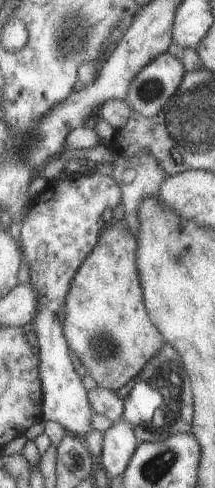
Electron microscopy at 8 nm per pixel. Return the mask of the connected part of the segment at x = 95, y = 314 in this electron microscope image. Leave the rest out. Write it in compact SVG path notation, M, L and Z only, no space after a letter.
M112 220L110 227L104 227L101 231L98 244L89 252L88 256L84 259L84 262L80 265L80 268L76 271L74 278L72 279L72 286L68 291L68 296L66 296L66 315L63 322L63 333L70 347L70 352L74 352L81 362L81 364L86 368L87 374L90 375L102 388L107 388L108 390L116 392L132 380L138 373L143 370L144 365L156 354L160 352L160 348L164 346L164 336L161 332L158 332L154 328L154 324L150 322L148 318L148 310L144 304L142 285L140 284L140 277L138 274L138 267L136 266L136 246L137 238L124 226L122 220Z

